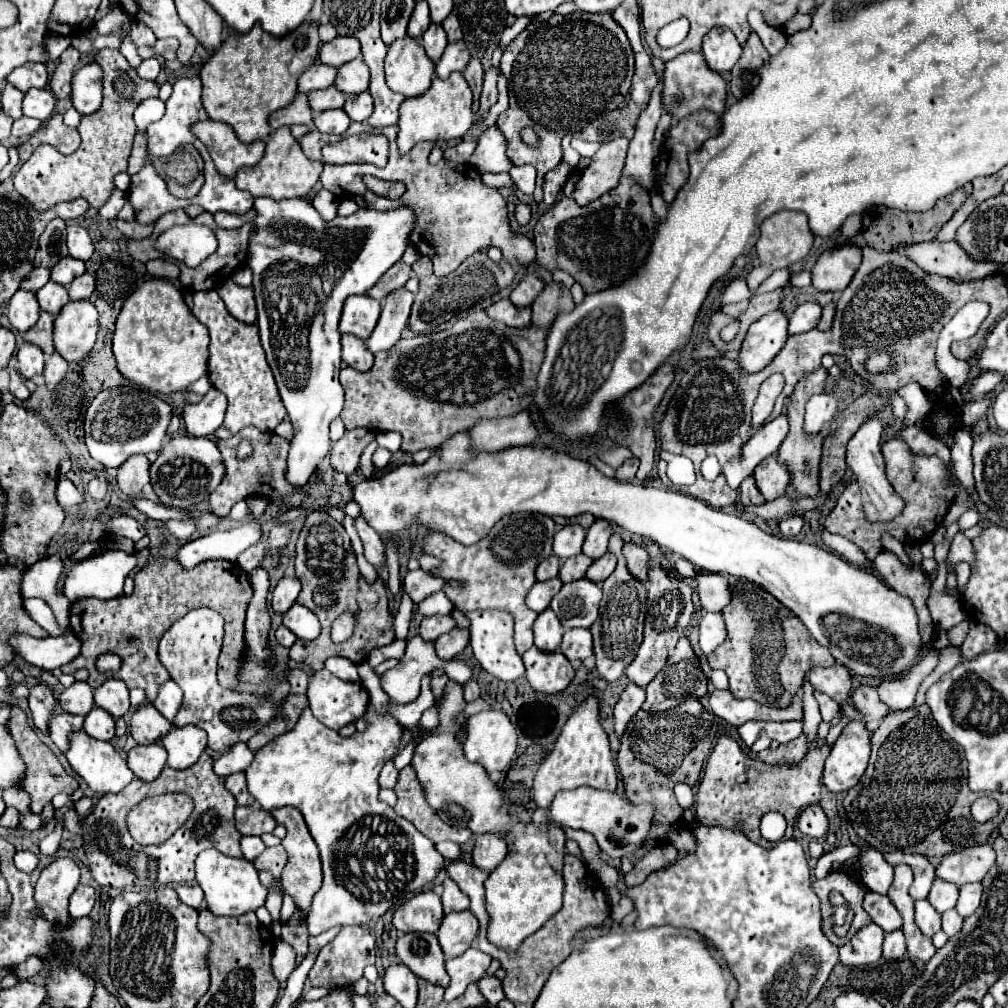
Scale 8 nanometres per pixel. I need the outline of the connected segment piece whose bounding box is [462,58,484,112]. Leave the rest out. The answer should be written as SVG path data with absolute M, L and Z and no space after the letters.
M472 58L466 66L466 70L462 72L466 82L470 84L472 88L472 94L474 94L474 104L472 104L472 112L478 112L478 106L480 106L480 92L482 92L482 78L484 78L484 68L480 64L478 58Z

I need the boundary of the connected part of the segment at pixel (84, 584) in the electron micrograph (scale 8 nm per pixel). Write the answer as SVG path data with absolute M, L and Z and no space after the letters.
M104 550L100 554L94 554L82 562L76 562L64 580L64 594L70 598L70 602L76 602L80 598L100 598L110 600L122 596L124 578L138 566L138 556L128 554L124 550Z

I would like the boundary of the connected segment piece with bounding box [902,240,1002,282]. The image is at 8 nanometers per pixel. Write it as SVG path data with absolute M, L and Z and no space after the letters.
M922 242L902 250L910 260L914 260L924 272L946 276L954 282L970 282L978 278L986 278L990 274L1002 272L1002 264L998 262L978 262L968 258L968 254L952 242Z

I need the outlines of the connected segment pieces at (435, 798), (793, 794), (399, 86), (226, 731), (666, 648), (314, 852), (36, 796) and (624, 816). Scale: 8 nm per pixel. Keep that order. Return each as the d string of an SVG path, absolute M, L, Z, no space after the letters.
M456 682L446 684L444 700L440 702L440 728L436 734L424 738L412 758L412 766L418 780L426 792L430 806L438 816L458 828L468 828L474 834L502 832L508 844L508 854L504 862L488 876L486 888L486 910L490 914L488 940L504 950L516 950L524 938L534 934L548 918L552 918L562 908L564 894L564 830L554 824L534 824L520 822L504 806L500 790L490 782L486 770L480 764L472 764L464 758L462 744L454 740L454 734L462 728L462 722L454 722L462 708L462 686Z
M720 736L708 764L704 768L704 778L698 786L696 794L696 818L700 824L718 824L740 828L746 838L752 838L762 848L774 848L774 842L766 842L760 836L758 824L762 814L770 810L778 810L788 820L788 830L784 838L792 838L792 828L800 812L820 802L820 776L824 768L824 760L830 754L830 744L816 746L806 752L806 756L796 764L762 764L760 760L748 758L736 740L728 736Z
M406 36L388 46L384 72L386 84L394 92L404 96L418 96L432 84L434 62L426 58L426 52L416 38Z
M210 608L190 610L184 618L174 622L160 640L158 656L170 678L182 688L184 700L172 722L172 726L182 728L186 724L196 724L208 734L208 748L214 752L226 752L236 742L248 742L270 718L274 718L276 708L288 694L286 678L280 678L274 686L270 700L260 700L250 694L240 694L226 690L216 680L218 652L221 650L224 635L224 619Z
M654 566L648 570L648 612L644 622L644 640L634 662L626 668L626 676L638 686L646 686L666 664L668 654L674 650L678 638L684 634L690 616L694 612L692 606L692 588L682 580L674 580L664 568Z
M282 806L278 810L270 812L274 816L274 820L278 824L282 824L286 828L286 838L282 840L282 846L288 854L288 864L282 872L282 886L286 888L286 892L290 896L294 896L300 912L308 912L308 906L312 902L312 896L320 890L322 884L322 868L320 868L320 856L318 856L318 846L316 842L310 838L310 832L306 830L306 822L302 818L300 810L294 810L294 806Z
M12 706L12 714L10 714L10 720L8 720L8 730L10 730L14 742L18 744L20 758L24 760L24 766L26 766L26 774L24 774L24 780L22 780L20 786L30 796L30 812L32 814L42 814L44 806L50 804L50 800L56 794L60 794L60 792L72 794L78 788L78 782L70 774L66 774L66 770L62 768L62 764L58 762L54 752L34 734L34 730L30 728L30 724L26 720L26 714L18 706Z
M584 786L558 792L548 810L548 816L566 828L590 832L604 854L608 854L610 858L622 858L644 846L644 840L652 826L654 808L650 806L650 802L636 806L628 798L618 796L616 792L602 792Z

